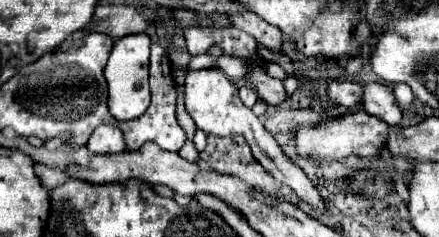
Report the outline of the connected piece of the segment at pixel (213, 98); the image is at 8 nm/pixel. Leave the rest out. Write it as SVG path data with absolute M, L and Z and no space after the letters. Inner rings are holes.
M216 67L212 69L200 69L200 71L188 71L186 83L184 83L184 101L186 101L186 111L194 119L196 127L202 129L206 135L216 135L216 137L226 137L226 135L244 135L248 141L254 157L264 165L264 169L274 175L278 181L284 185L292 187L294 193L300 197L300 201L308 203L320 213L326 213L326 203L322 195L316 191L314 183L308 179L308 175L292 161L288 159L280 147L276 147L272 135L264 129L262 121L254 115L250 107L246 107L240 97L238 97L238 87Z

